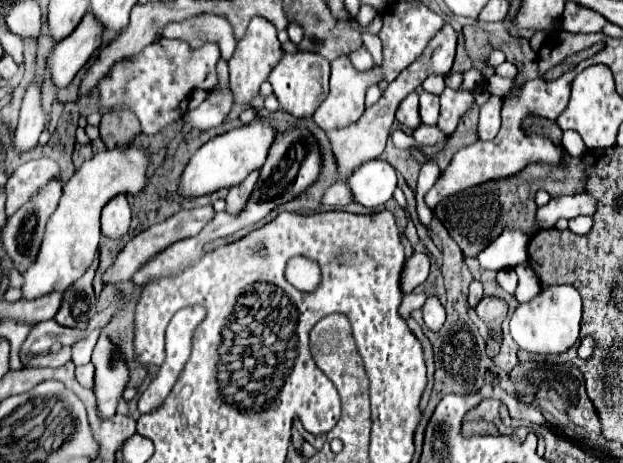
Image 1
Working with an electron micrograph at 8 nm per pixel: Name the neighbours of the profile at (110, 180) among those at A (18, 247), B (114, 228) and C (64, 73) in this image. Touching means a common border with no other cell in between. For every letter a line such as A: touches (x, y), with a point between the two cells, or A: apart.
A: touches (45, 229)
B: touches (102, 210)
C: apart

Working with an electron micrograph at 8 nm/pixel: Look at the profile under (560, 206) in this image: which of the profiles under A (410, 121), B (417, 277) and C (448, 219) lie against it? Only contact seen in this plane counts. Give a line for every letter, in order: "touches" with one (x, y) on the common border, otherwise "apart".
A: apart
B: apart
C: touches (567, 194)

